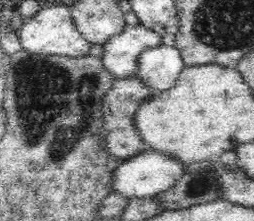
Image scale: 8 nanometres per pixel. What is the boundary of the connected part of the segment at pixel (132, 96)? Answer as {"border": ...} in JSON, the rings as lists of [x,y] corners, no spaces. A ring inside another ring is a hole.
{"border":[[[138,76],[121,78],[106,96],[105,111],[110,130],[108,147],[117,157],[131,159],[145,151],[152,150],[144,136],[142,136],[141,128],[138,127],[137,117],[141,108],[154,99],[154,92],[156,90],[146,84],[144,77]]]}

